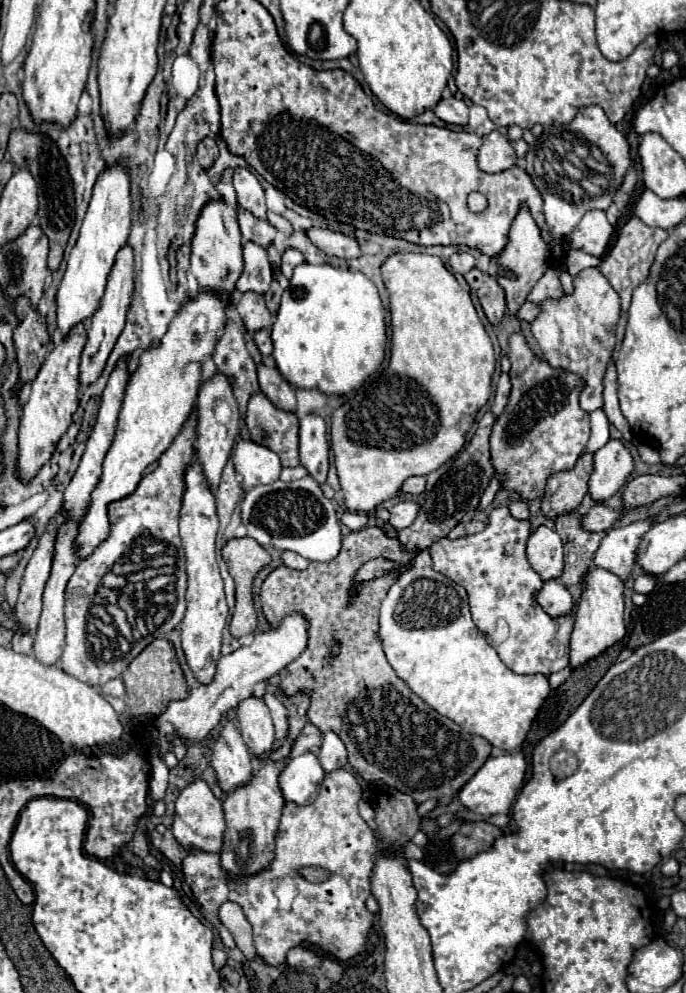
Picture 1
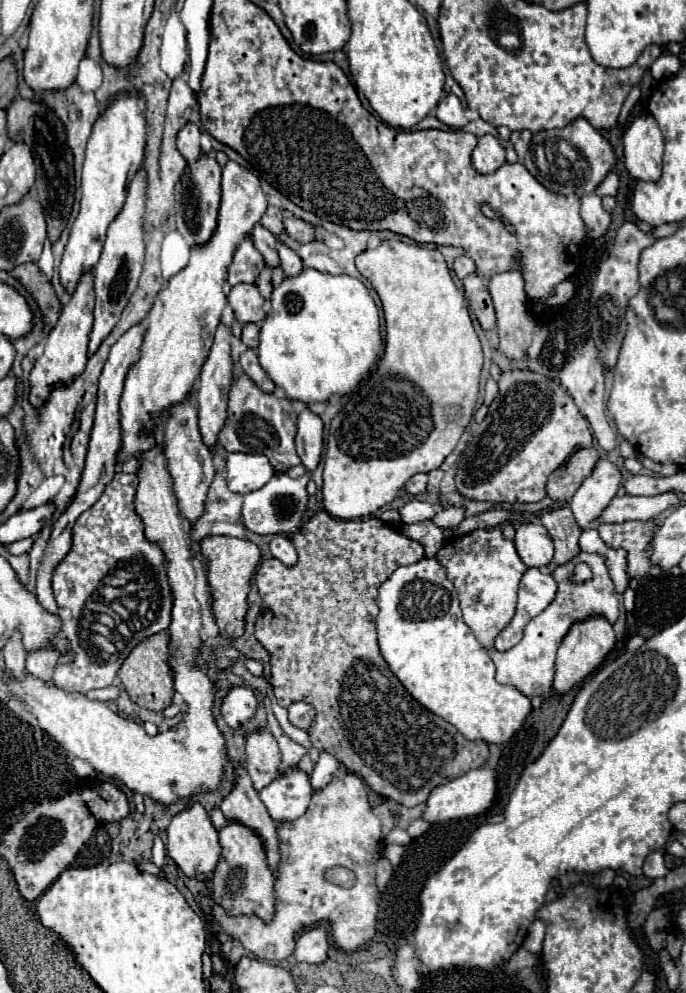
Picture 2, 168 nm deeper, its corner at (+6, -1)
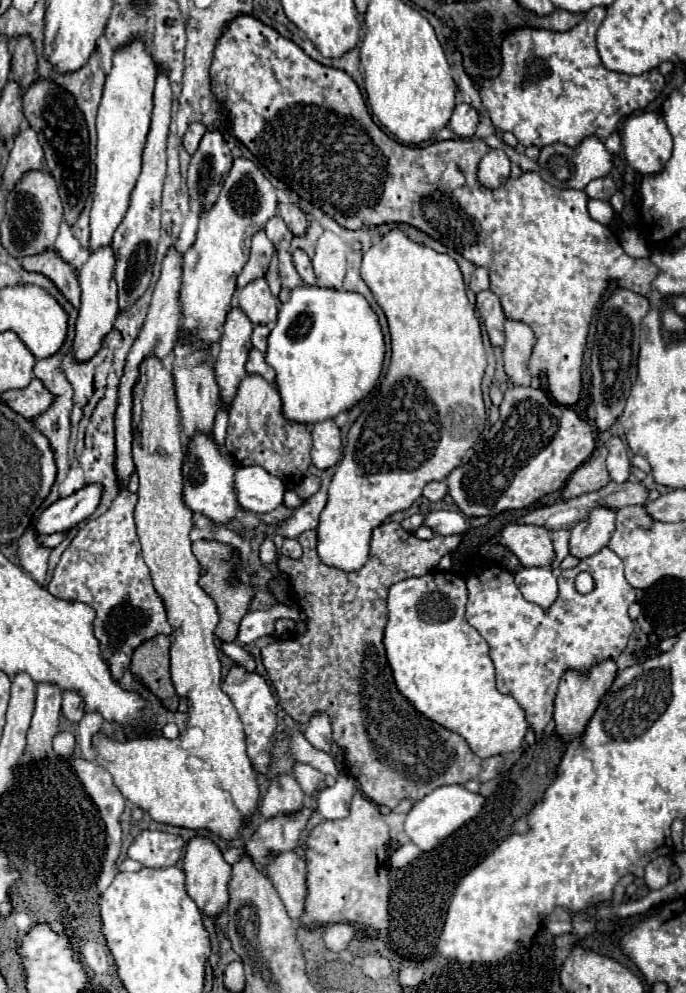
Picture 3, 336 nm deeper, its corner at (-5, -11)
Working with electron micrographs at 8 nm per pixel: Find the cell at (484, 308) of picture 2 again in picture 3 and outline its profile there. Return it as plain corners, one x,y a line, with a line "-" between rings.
484,290
476,294
476,308
484,320
484,326
488,330
492,346
502,346
504,344
504,310
500,306
500,300
494,292

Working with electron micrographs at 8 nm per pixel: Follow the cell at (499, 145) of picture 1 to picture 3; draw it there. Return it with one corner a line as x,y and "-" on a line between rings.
490,150
478,166
478,180
486,188
498,188
510,178
510,158
504,150

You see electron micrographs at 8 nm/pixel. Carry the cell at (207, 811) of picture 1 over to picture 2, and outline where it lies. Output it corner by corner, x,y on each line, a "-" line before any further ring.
195,802
191,808
179,812
169,828
167,828
167,854
175,860
175,864
181,868
181,872
189,878
197,878
197,880
209,880
215,866
217,866
217,860
221,856
221,846
219,846
219,840
217,840
217,830
213,828
205,808

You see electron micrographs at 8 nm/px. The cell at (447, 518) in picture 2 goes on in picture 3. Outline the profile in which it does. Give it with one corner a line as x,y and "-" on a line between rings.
388,522
372,532
368,562
360,570
344,572
320,560
316,550
318,534
316,530
306,530
298,536
298,542
304,548
302,558
300,560
292,560
286,556
278,558
278,570
288,574
290,584
298,596
298,606
306,612
306,632
286,640
274,640
266,648
262,648
262,662
264,668
268,670
270,682
274,684
277,700
298,724
306,724
310,714
316,710
326,712
332,720
334,744
338,744
344,750
344,758
350,774
360,782
362,792
370,796
370,800
374,800
376,804
384,804
388,808
396,808
400,800
406,798
418,802
432,790
446,784
464,784
468,780
488,782
500,774
504,764
502,756
490,756
490,758
476,756
460,734
450,732
444,726
420,714
398,692
384,650
384,628
388,622
388,612
386,612
388,588
404,578
424,576
430,570
434,570
440,558
446,552
454,550
462,542
462,538
464,534
418,540
414,538
414,534
406,532
398,522

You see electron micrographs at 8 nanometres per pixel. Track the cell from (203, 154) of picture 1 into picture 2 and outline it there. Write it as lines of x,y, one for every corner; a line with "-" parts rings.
187,122
179,134
177,134
177,148
179,152
185,156
187,162
193,162
199,158
201,154
201,146
199,146
199,136
201,136
201,130
197,124
193,122

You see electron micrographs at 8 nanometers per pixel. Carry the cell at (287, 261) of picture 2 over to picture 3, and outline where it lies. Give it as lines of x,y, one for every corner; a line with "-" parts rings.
294,250
292,256
294,256
294,268
296,268
296,272
300,274
300,278
304,280
304,284
314,286
314,284
316,284
316,276
314,276
312,262
310,262
310,258
306,256
306,252
302,252
302,250

